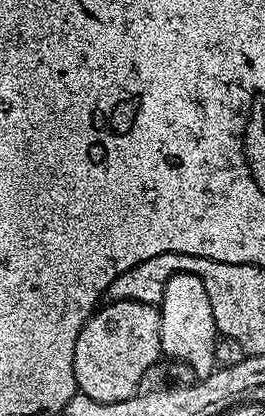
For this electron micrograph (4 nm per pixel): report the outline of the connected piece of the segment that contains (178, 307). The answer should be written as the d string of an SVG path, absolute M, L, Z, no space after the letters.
M176 272L163 287L163 298L160 299L158 309L161 353L166 358L168 356L194 368L197 379L209 377L216 365L214 346L218 333L205 283L197 275Z

